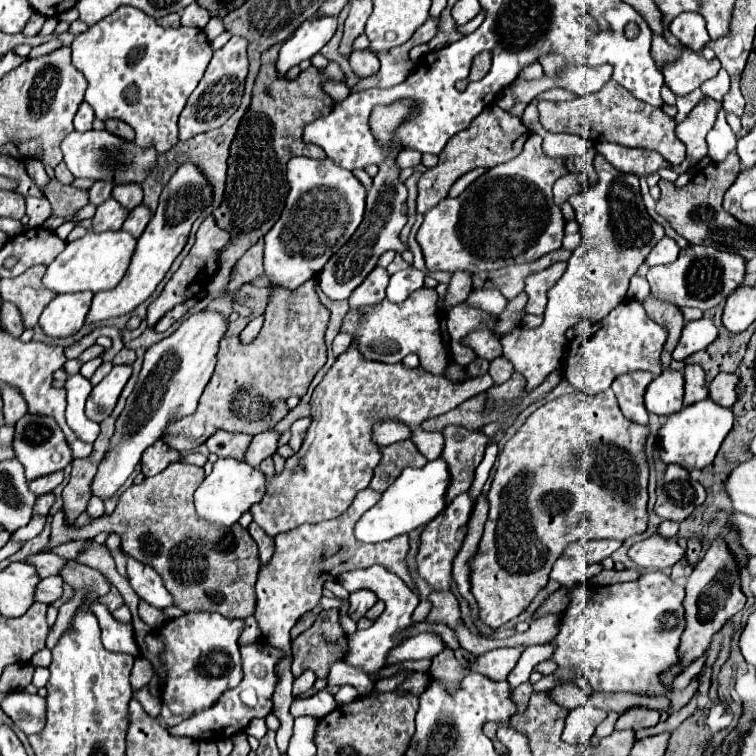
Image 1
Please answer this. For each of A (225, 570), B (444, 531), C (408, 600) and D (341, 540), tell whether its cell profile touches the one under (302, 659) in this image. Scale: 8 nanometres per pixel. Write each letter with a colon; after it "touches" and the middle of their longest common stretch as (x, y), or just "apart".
A: apart
B: apart
C: touches (346, 649)
D: touches (292, 660)

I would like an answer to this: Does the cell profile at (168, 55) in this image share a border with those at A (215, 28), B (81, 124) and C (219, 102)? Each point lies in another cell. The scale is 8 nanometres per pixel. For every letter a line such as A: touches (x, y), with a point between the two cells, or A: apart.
A: touches (206, 35)
B: touches (91, 108)
C: touches (189, 95)

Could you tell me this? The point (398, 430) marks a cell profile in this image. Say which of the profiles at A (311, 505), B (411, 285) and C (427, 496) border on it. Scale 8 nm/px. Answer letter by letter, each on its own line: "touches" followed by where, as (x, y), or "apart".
A: touches (386, 419)
B: apart
C: apart

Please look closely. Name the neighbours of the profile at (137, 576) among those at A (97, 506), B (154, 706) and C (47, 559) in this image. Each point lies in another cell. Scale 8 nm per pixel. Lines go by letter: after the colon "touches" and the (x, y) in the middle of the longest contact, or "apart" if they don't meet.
A: apart
B: apart
C: apart

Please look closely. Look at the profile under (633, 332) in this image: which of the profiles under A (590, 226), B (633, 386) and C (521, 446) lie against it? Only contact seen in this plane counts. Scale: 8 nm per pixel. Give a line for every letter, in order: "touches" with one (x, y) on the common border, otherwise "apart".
A: touches (565, 353)
B: touches (632, 371)
C: touches (592, 395)

